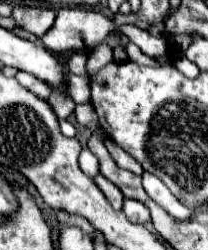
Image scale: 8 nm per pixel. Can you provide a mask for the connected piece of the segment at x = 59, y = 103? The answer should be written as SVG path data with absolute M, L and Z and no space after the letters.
M52 91L50 97L48 97L48 103L54 109L58 119L66 119L74 111L74 101L68 95L60 93L60 91Z

